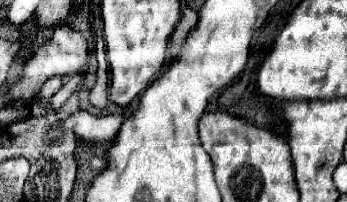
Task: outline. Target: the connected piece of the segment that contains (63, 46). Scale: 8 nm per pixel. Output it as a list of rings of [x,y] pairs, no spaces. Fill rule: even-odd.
[[[58,24],[52,36],[26,60],[24,80],[42,86],[52,76],[74,76],[88,66],[88,44],[82,32],[68,24]]]

